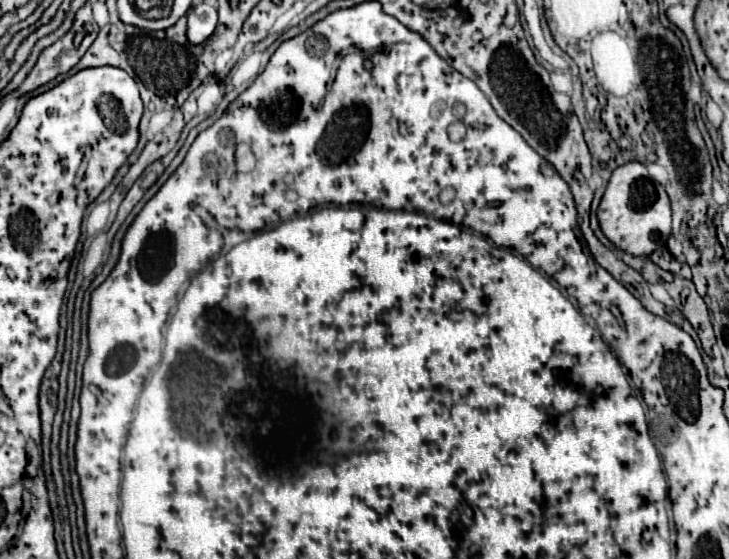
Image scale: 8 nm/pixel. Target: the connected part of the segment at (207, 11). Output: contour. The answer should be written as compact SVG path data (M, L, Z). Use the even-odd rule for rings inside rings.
M196 1L192 5L192 9L188 11L188 41L192 45L200 45L206 41L206 37L210 37L216 29L218 23L218 13L212 5L208 5L206 1Z

